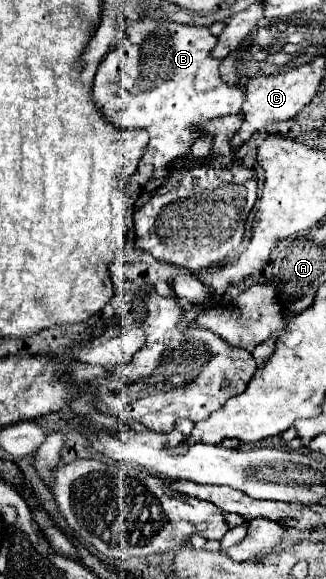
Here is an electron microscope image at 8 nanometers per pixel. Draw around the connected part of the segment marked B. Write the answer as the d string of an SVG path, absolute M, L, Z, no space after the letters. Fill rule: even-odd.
M141 18L125 24L125 34L121 44L108 52L100 63L93 83L93 102L95 108L107 122L113 122L119 130L141 129L149 132L149 146L143 154L137 172L127 180L127 184L145 184L151 178L165 178L175 162L189 156L193 142L201 136L201 122L213 120L227 114L237 114L243 104L243 86L227 84L219 78L221 60L211 58L211 50L217 38L211 36L209 28L185 26L165 20Z

